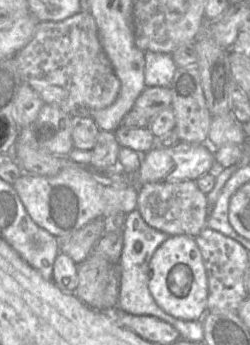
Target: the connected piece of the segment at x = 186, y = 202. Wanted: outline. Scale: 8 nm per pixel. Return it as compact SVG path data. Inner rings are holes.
M194 180L155 182L139 186L137 210L150 227L169 236L196 237L207 226L209 215L207 195L198 188Z

